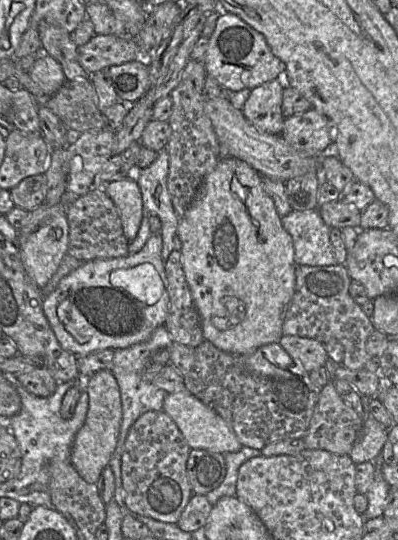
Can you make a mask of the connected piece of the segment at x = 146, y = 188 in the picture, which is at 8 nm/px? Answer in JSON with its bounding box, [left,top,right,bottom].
[128,145,179,261]

